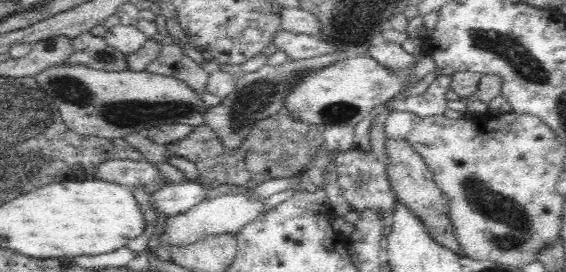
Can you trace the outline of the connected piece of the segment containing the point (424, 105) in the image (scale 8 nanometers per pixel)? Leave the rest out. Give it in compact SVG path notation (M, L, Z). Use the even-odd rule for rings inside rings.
M437 76L423 94L395 100L395 102L389 104L389 109L392 111L413 112L421 118L444 114L449 109L447 101L446 94L439 94L439 76Z

